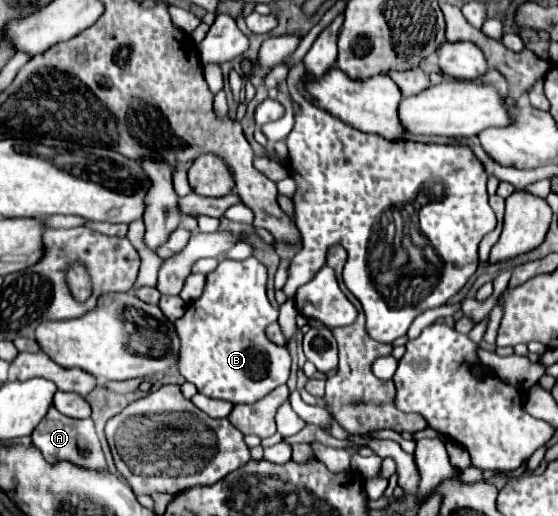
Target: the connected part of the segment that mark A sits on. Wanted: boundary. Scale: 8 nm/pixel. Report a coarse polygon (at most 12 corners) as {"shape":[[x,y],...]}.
{"shape":[[54,407],[32,431],[48,463],[106,469],[92,419]]}

